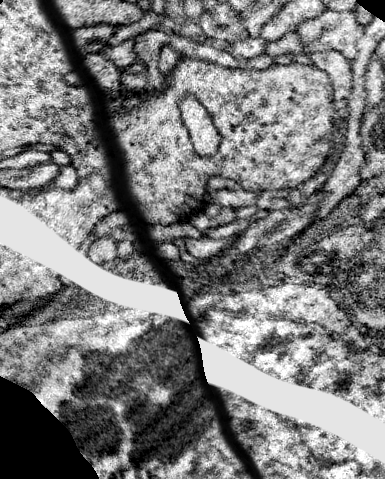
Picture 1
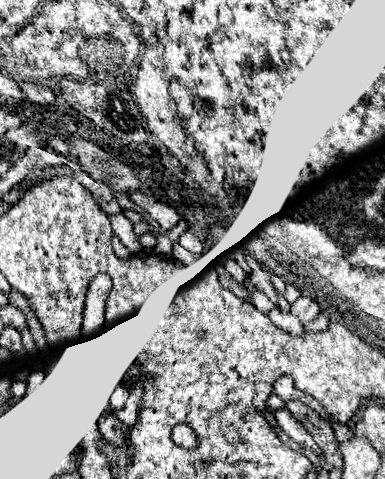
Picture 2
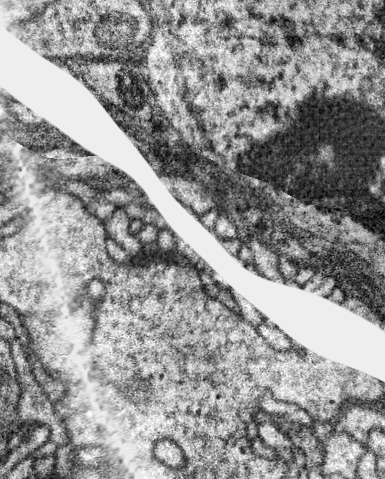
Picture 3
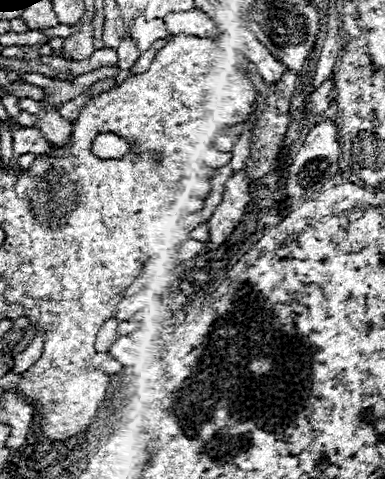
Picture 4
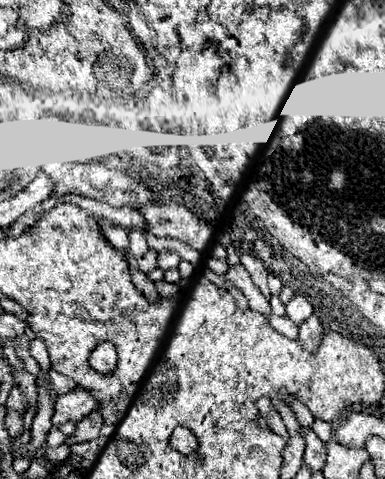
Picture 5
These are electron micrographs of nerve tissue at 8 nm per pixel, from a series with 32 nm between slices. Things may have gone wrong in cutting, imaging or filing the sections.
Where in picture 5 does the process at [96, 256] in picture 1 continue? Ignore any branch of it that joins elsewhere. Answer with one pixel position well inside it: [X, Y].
[299, 310]

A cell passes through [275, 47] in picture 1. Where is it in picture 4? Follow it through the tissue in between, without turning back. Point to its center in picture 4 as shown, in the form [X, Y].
[144, 33]

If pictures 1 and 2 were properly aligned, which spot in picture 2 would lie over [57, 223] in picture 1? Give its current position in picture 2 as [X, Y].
[320, 365]

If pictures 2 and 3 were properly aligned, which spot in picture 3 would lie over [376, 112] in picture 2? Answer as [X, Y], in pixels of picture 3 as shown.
[348, 50]

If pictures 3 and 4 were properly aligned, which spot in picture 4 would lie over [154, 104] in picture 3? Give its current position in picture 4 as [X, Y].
[303, 197]

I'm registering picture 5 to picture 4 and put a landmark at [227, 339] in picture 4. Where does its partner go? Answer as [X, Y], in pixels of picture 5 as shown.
[306, 206]

